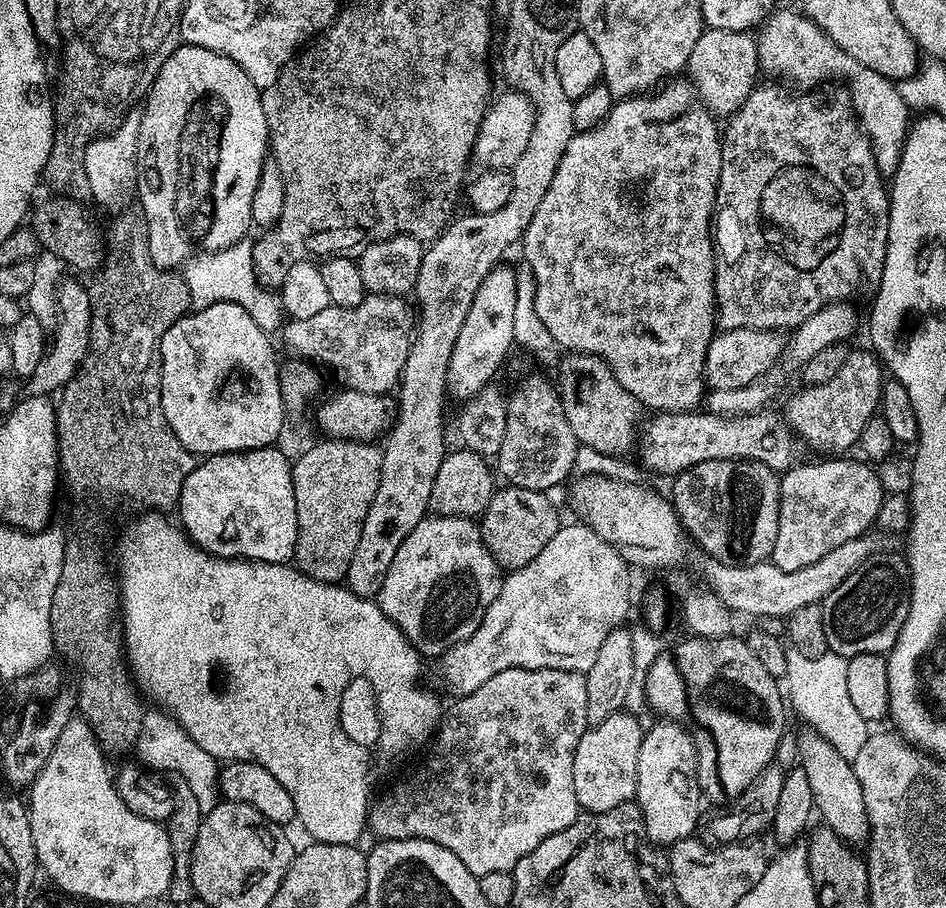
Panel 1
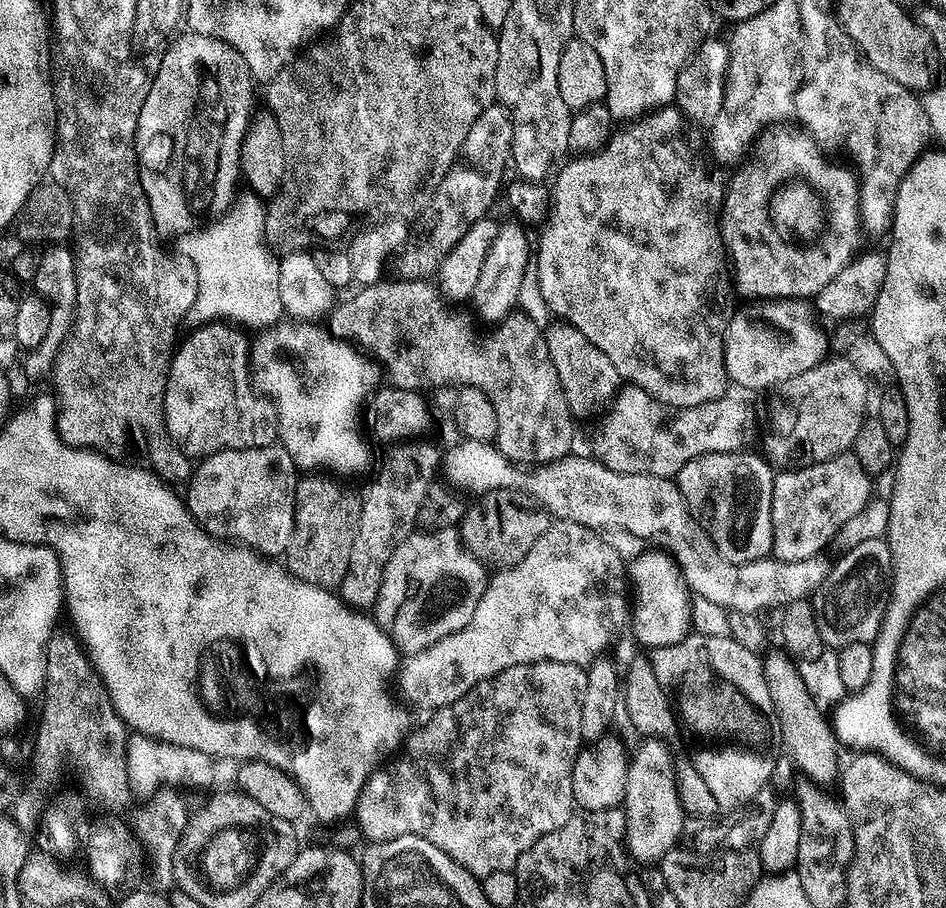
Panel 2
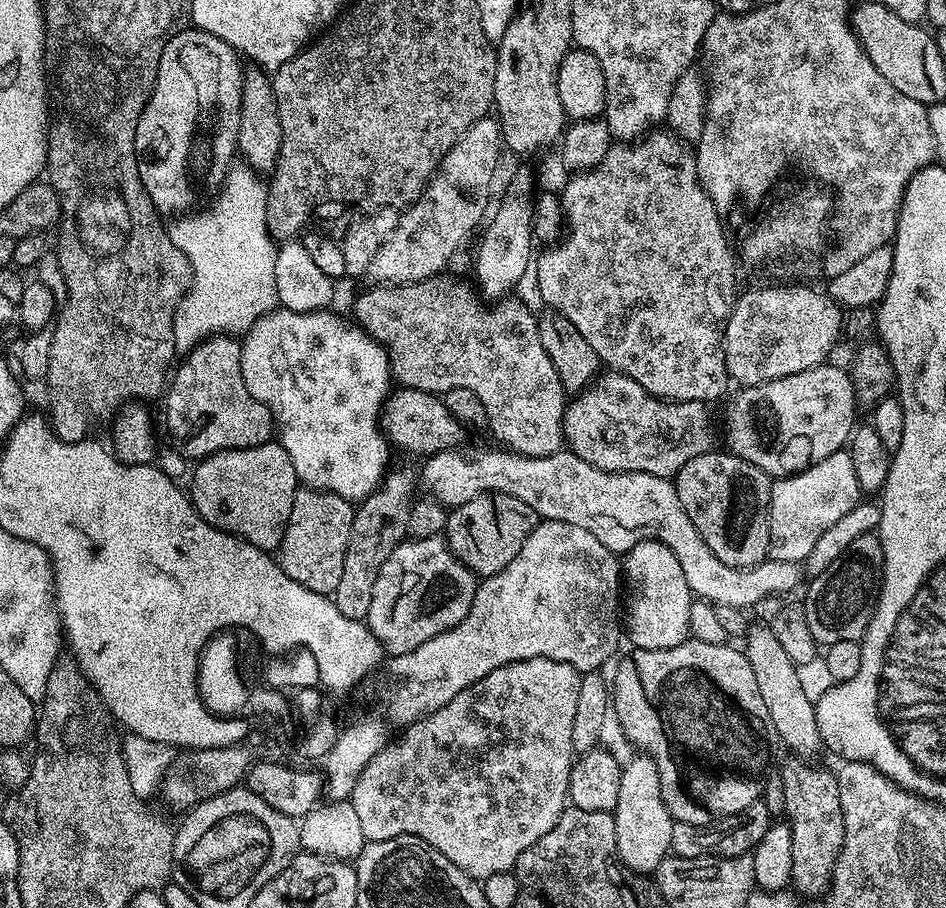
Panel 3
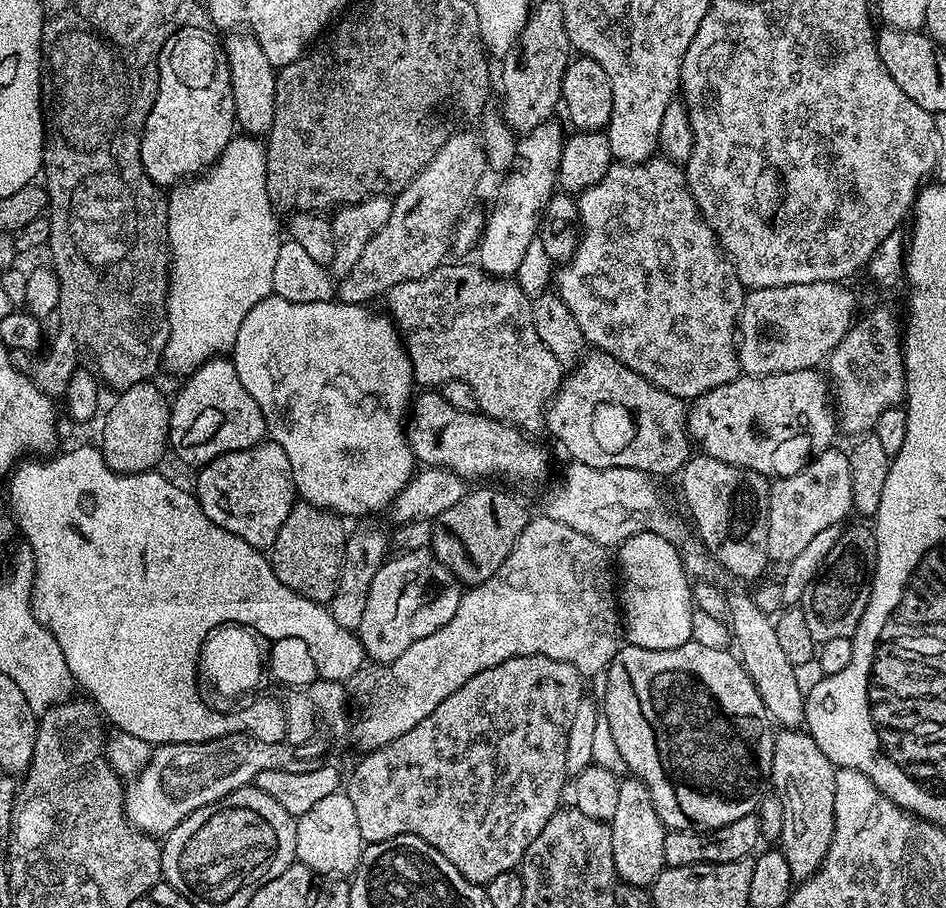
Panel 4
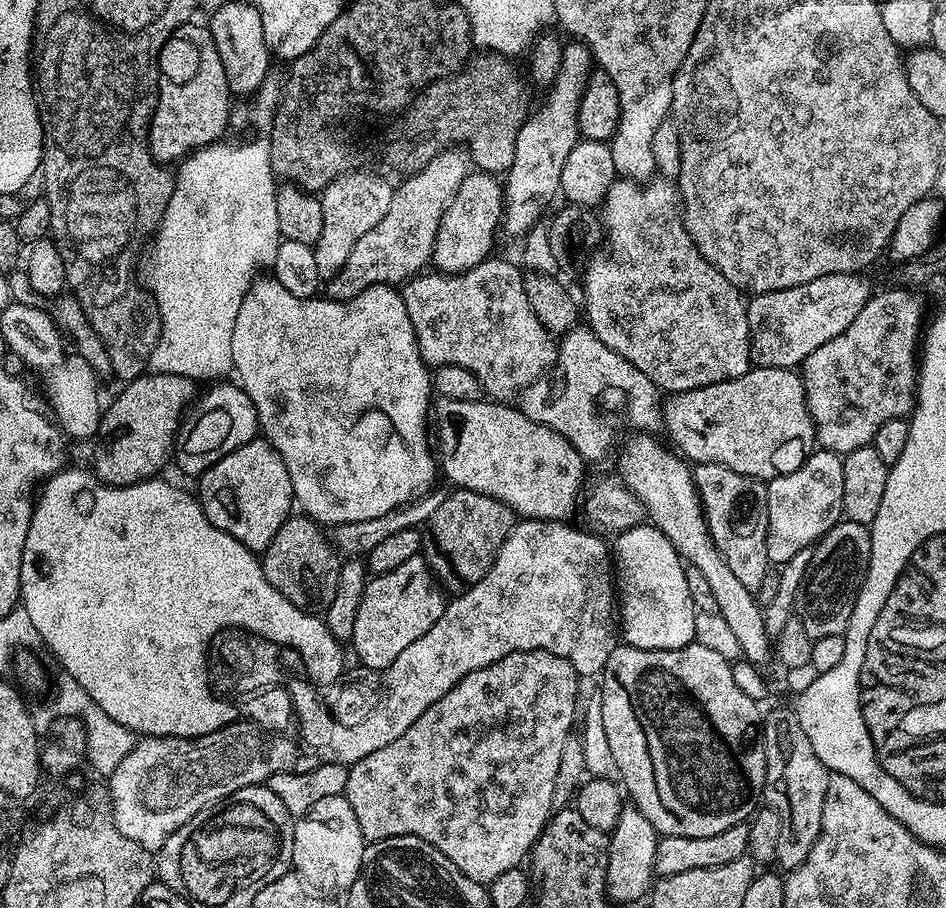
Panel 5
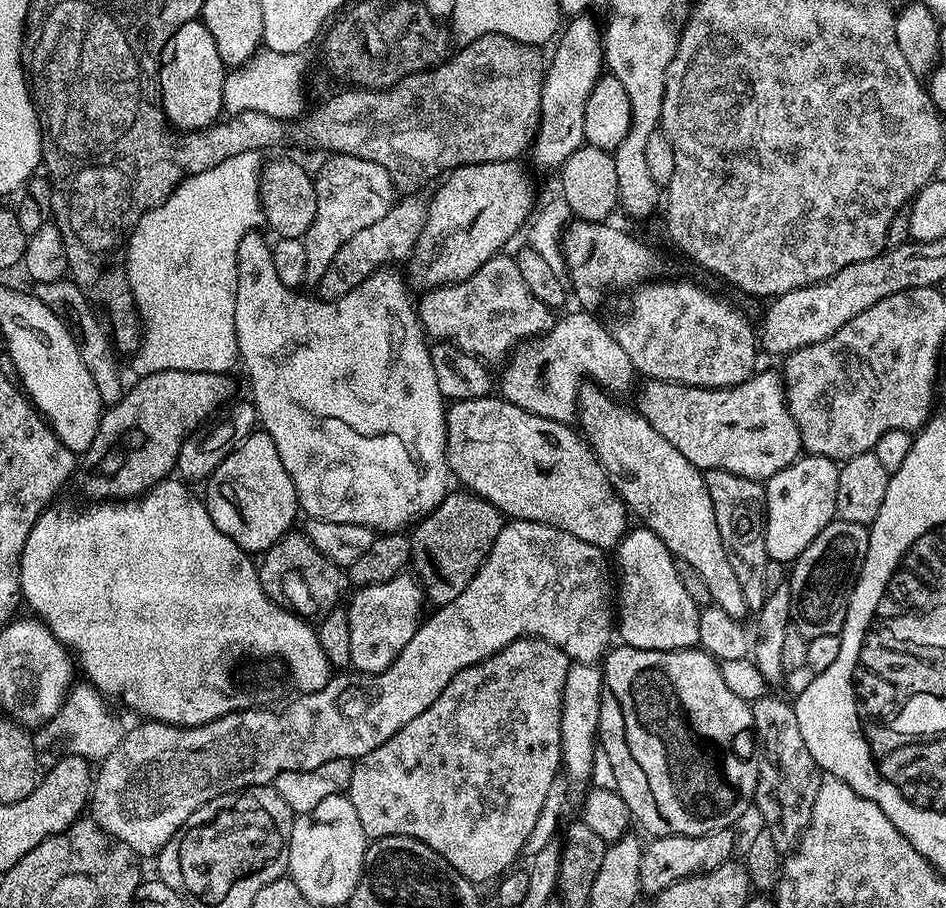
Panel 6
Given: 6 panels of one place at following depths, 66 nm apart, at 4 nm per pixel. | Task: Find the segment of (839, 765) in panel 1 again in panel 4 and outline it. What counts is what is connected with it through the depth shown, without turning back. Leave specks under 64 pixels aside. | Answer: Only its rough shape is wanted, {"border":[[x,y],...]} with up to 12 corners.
{"border":[[728,596],[735,651],[769,717],[804,724],[805,696],[773,617]]}

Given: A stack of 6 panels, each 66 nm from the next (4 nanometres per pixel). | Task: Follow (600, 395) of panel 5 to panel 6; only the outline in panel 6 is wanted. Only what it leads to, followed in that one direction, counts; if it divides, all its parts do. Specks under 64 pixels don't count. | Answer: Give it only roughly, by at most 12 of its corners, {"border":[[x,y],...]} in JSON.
{"border":[[565,311],[503,365],[499,395],[563,424],[586,378],[638,376],[599,315]]}

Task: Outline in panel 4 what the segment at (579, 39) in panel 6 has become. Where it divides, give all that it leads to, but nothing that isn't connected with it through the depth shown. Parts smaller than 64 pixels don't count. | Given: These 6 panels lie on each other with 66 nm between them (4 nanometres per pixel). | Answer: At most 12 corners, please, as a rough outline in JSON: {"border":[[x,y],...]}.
{"border":[[566,132],[523,133],[480,235],[479,267],[515,277],[557,191]]}

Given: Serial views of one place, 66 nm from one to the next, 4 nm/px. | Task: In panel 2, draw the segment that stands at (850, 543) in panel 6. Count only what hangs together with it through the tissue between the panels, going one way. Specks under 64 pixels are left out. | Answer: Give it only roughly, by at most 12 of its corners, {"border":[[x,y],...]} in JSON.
{"border":[[887,539],[841,551],[811,597],[829,649],[871,645],[888,612]]}

